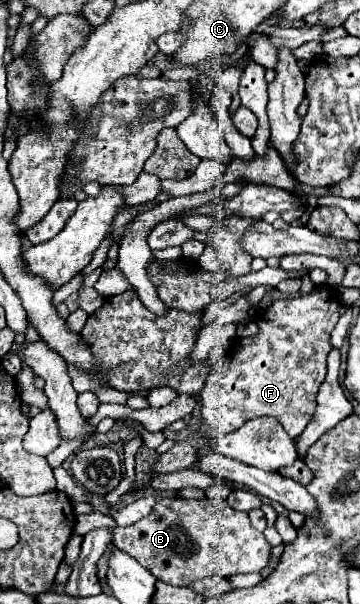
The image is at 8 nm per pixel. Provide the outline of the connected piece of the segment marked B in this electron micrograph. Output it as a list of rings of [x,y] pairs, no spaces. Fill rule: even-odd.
[[[185,488],[178,495],[162,497],[150,515],[130,527],[114,525],[112,543],[144,565],[156,579],[170,585],[188,585],[208,575],[254,573],[268,565],[270,545],[260,531],[254,531],[248,513],[232,509],[226,501],[204,497],[199,489]]]

